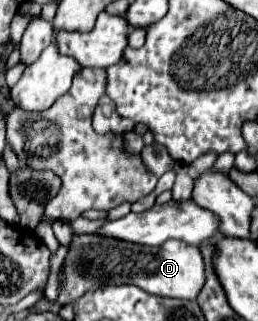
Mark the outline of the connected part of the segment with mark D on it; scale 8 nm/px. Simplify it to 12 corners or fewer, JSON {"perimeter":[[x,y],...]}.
{"perimeter":[[76,235],[56,303],[92,287],[132,283],[196,299],[204,257],[196,245],[142,247]]}

